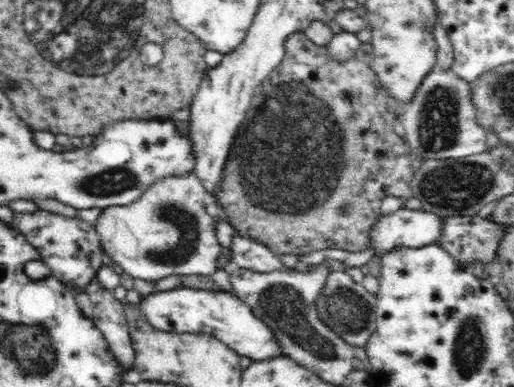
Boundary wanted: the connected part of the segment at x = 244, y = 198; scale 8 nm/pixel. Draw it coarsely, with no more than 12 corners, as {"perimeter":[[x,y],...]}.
{"perimeter":[[305,32],[216,199],[279,254],[363,252],[422,165],[372,44]]}

